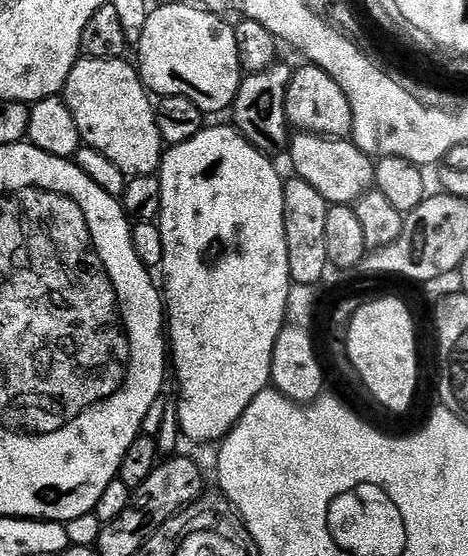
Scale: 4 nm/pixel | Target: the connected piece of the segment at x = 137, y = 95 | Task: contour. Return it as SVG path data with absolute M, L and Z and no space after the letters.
M78 58L65 82L63 98L71 109L71 117L75 117L75 125L79 129L84 146L93 147L99 153L103 153L103 157L107 157L107 161L111 161L127 177L157 175L163 144L159 129L155 125L155 103L145 84L141 82L136 66L132 62L125 62L124 58Z

